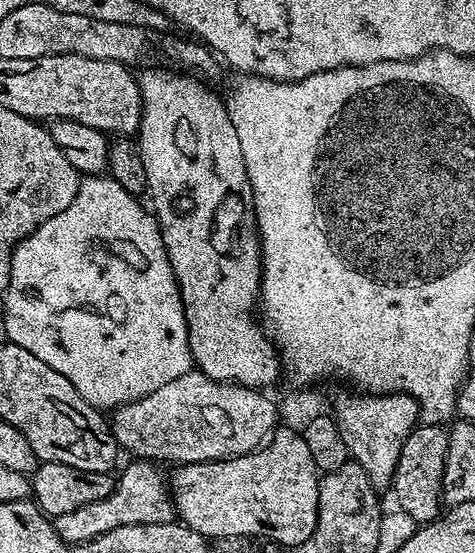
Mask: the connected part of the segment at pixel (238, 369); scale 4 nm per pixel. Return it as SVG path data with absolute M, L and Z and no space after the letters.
M145 68L139 74L140 94L142 95L142 115L138 130L138 148L142 155L142 167L146 167L147 196L152 196L151 212L160 223L160 233L164 237L166 255L170 259L170 267L176 276L176 284L180 287L180 298L184 304L185 321L188 324L188 350L192 353L192 364L199 372L215 381L231 381L234 385L244 385L248 389L263 390L264 385L272 385L282 377L280 354L270 340L269 334L262 328L261 322L252 312L257 312L260 300L260 275L262 258L260 255L260 230L256 227L256 212L252 210L252 188L246 175L246 159L242 159L242 143L238 143L238 131L228 114L228 106L223 96L212 90L207 84L198 83L195 76L183 71L173 72L168 69Z

